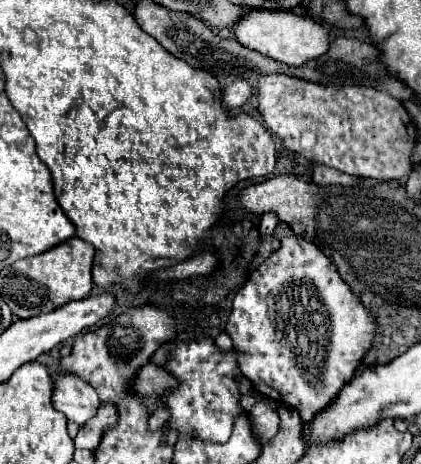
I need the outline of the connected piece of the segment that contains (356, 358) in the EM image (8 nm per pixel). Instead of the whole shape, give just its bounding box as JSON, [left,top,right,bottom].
[225,236,375,422]

